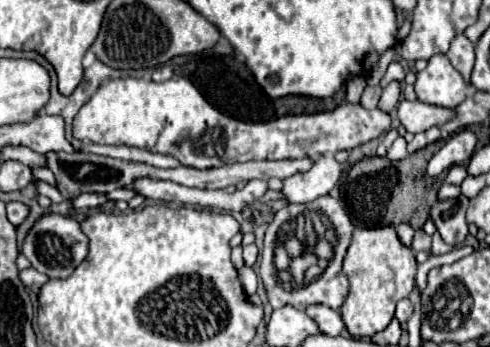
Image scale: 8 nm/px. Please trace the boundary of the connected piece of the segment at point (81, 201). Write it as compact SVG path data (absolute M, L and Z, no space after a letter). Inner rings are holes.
M93 192L93 194L81 194L81 196L77 196L77 198L73 200L73 204L75 204L78 209L97 208L97 206L101 206L101 204L105 204L105 202L109 202L109 198L107 198L105 194L97 194L97 192Z

